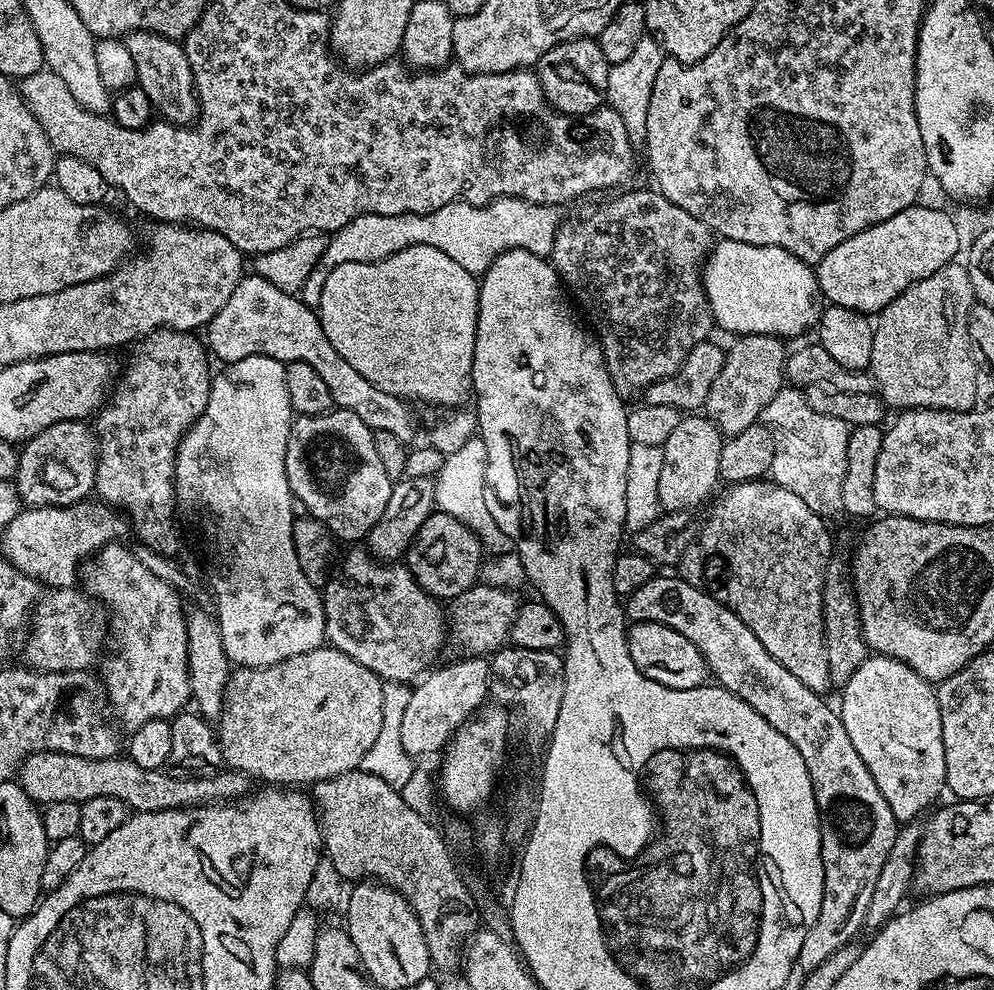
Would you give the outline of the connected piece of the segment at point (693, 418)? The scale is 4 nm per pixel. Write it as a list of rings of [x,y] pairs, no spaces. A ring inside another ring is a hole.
[[[688,414],[680,419],[677,428],[664,443],[662,474],[658,477],[658,498],[665,513],[691,513],[691,508],[698,507],[712,491],[717,491],[716,484],[718,485],[720,480],[718,454],[721,443],[721,432],[703,415]]]

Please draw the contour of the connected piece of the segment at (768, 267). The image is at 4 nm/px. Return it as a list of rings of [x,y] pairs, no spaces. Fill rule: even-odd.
[[[717,239],[702,264],[702,283],[713,321],[731,334],[741,336],[800,336],[818,320],[818,276],[794,254],[778,246],[758,246],[737,240]]]

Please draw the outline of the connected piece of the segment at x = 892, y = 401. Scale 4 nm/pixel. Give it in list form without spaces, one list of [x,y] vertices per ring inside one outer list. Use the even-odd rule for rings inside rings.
[[[953,262],[930,274],[930,278],[911,284],[875,317],[872,330],[874,354],[870,371],[876,382],[876,392],[889,409],[938,408],[942,412],[967,412],[977,403],[978,369],[968,337],[968,312],[973,303],[967,267],[963,263]]]

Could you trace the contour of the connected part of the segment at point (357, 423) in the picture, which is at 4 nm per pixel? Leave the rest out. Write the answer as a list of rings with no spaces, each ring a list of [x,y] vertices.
[[[343,410],[325,412],[323,416],[296,416],[292,422],[290,438],[286,442],[286,478],[297,501],[304,503],[309,517],[320,520],[333,537],[356,540],[367,537],[368,532],[382,517],[394,481],[386,474],[374,450],[373,429],[358,414]]]

